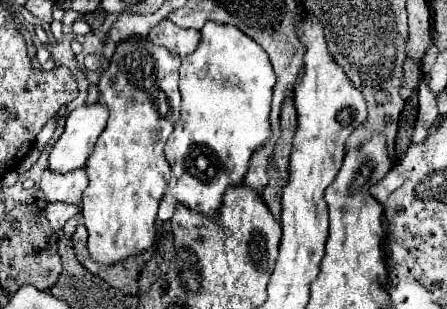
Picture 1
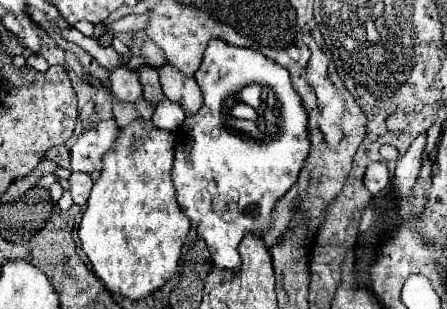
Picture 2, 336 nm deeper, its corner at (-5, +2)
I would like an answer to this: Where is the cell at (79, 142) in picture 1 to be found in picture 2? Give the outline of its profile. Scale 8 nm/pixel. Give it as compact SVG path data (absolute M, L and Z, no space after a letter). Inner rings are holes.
M119 66L113 70L111 86L113 86L111 88L113 96L117 100L123 100L123 102L135 102L143 92L143 86L141 86L137 72L129 70L127 66Z

